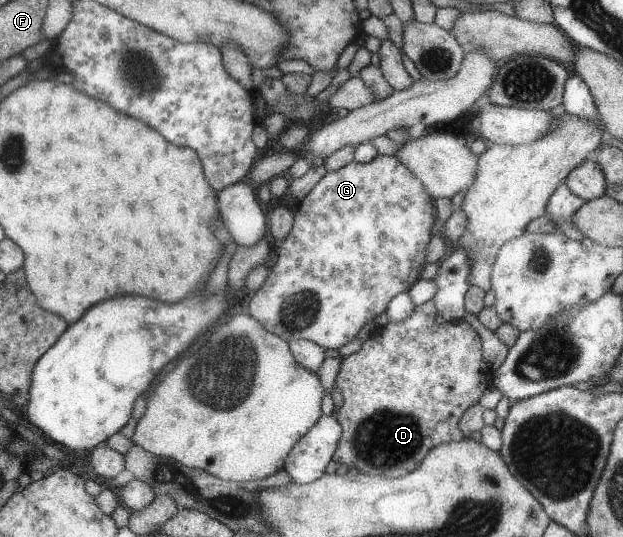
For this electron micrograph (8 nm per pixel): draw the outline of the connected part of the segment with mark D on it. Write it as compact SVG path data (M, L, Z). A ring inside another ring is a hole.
M428 299L425 303L414 307L413 313L406 319L403 319L403 321L396 323L387 322L380 333L371 332L369 338L363 341L357 352L342 358L334 379L336 388L343 398L341 407L333 413L336 420L339 422L339 427L341 427L341 437L332 455L332 460L335 461L335 463L345 463L347 467L355 467L359 473L365 475L381 475L381 477L385 478L403 477L403 475L409 473L409 471L413 471L415 467L420 465L421 461L432 447L439 446L441 443L448 444L451 441L457 442L463 439L461 431L457 429L457 421L459 421L459 417L463 415L463 411L465 411L467 407L471 407L473 403L477 403L477 399L481 397L481 393L489 387L489 377L491 377L491 371L489 371L490 366L485 363L485 359L483 359L483 355L481 355L481 339L479 339L479 335L473 331L473 327L471 327L469 323L463 320L435 323L436 315L437 311L435 305L433 305L433 300Z

